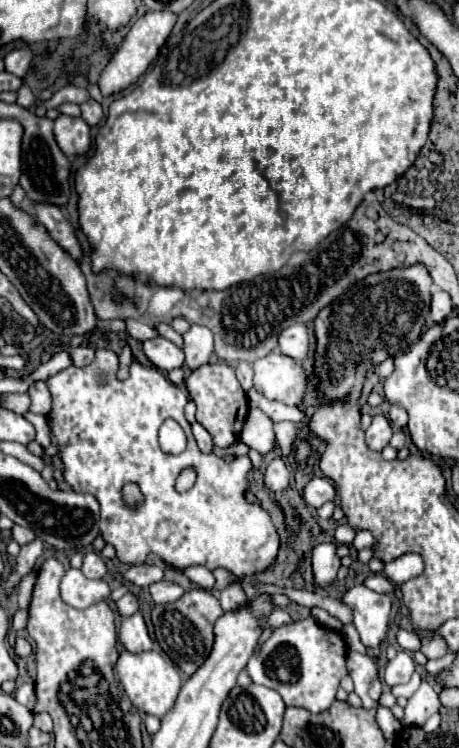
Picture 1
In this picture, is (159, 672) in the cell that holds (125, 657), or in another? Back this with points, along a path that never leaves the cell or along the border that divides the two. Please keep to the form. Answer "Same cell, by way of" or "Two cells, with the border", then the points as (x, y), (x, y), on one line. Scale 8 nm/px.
Same cell, by way of (147, 667)

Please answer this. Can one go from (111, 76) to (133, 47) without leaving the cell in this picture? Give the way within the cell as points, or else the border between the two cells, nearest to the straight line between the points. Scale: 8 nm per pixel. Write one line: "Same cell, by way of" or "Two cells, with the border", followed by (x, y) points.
Same cell, by way of (124, 61)

